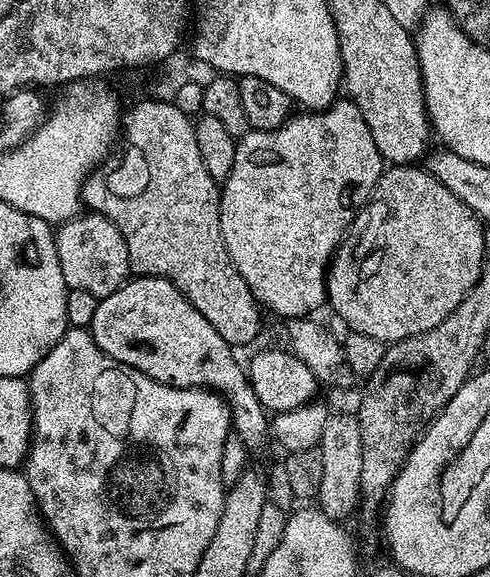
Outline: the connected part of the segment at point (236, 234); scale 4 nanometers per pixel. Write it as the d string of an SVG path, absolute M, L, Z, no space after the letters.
M340 98L323 111L307 111L299 114L303 115L292 114L286 122L272 131L250 130L236 142L233 169L226 181L221 184L219 197L221 237L225 241L225 249L237 273L241 273L245 285L249 285L256 301L266 310L268 307L273 314L280 315L280 320L283 321L314 316L316 314L314 311L327 303L327 268L331 266L331 261L335 258L335 250L339 248L339 244L343 242L347 231L351 228L351 222L366 208L372 193L375 192L377 181L385 170L385 160L373 141L373 133L369 133L369 125L365 125L365 117L361 117L361 109L357 109L357 105L352 103L350 98Z

